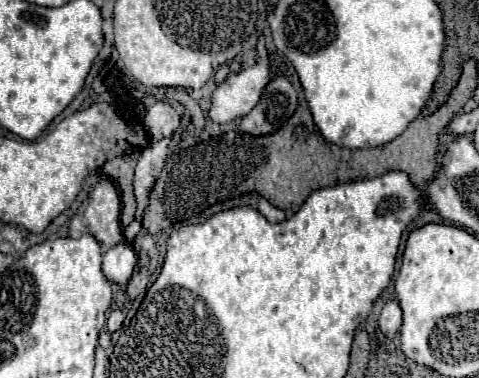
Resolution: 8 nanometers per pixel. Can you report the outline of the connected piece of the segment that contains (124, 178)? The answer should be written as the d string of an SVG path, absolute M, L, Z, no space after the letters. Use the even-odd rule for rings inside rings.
M139 151L131 153L131 155L123 155L117 157L113 161L107 161L103 165L103 173L107 177L111 177L121 193L121 225L127 227L133 221L133 213L135 213L135 199L133 199L133 169L137 165L137 157Z

